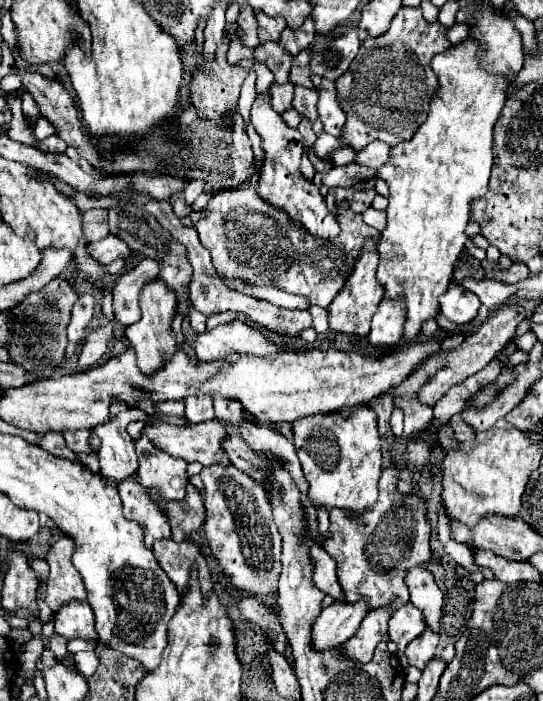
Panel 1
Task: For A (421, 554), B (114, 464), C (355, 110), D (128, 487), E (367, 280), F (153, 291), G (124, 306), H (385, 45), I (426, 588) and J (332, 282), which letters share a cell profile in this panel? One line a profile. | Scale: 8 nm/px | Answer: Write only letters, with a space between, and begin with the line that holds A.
A
B
C H
D
E
F
G
I
J

